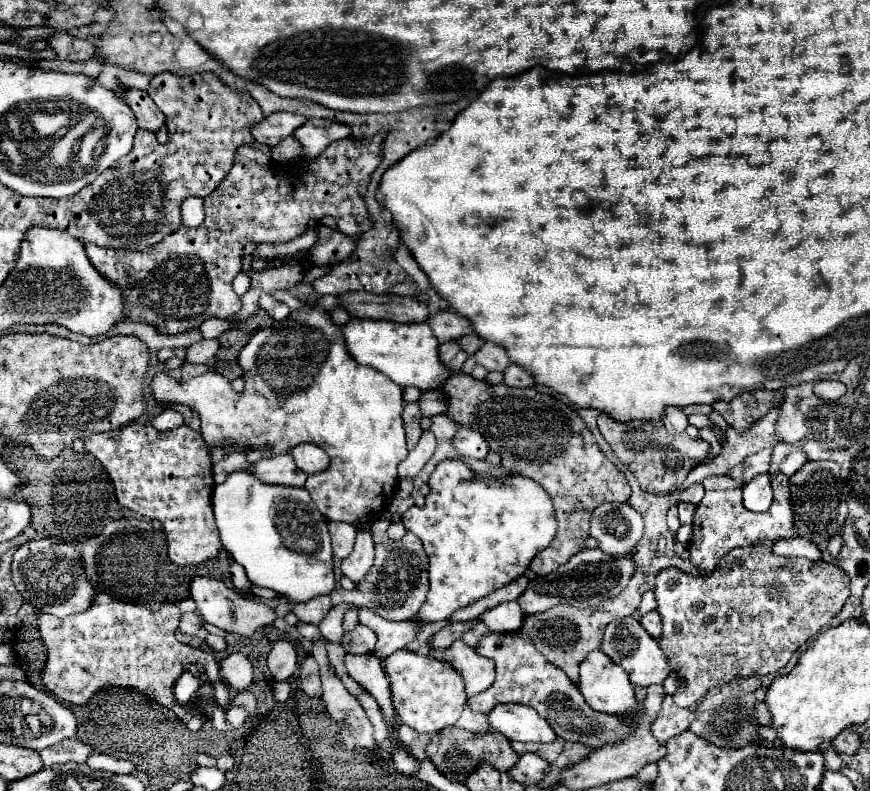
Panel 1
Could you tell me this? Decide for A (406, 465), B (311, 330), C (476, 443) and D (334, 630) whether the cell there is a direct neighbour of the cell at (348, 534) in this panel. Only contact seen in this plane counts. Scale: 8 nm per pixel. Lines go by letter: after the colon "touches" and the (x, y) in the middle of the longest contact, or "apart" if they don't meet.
A: apart
B: touches (342, 521)
C: apart
D: apart

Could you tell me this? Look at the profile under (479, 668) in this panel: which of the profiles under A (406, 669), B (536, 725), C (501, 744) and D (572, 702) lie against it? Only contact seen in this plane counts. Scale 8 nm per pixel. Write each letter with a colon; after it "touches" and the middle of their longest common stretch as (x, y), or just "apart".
A: touches (458, 672)
B: apart
C: apart
D: touches (494, 670)

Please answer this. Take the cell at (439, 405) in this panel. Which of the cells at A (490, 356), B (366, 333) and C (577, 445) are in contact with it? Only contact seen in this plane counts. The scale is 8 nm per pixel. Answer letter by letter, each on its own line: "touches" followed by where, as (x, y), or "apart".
A: apart
B: touches (431, 390)
C: touches (447, 397)

